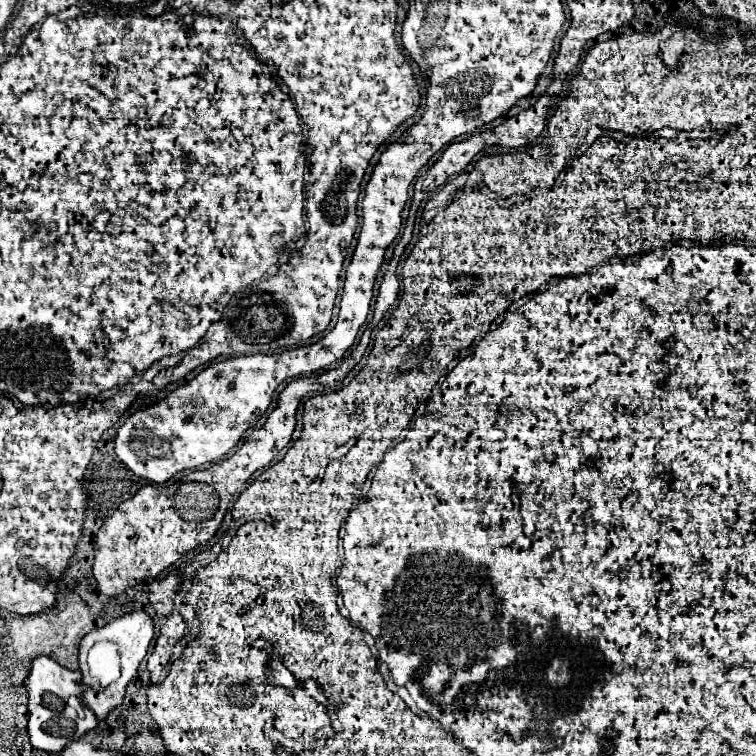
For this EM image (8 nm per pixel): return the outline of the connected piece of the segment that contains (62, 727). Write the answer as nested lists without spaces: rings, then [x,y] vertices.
[[[37,657],[37,659],[33,659],[29,675],[25,679],[25,691],[29,695],[27,731],[29,731],[31,745],[35,749],[59,753],[67,743],[77,741],[83,733],[87,733],[89,729],[93,729],[97,725],[97,717],[89,707],[85,707],[85,719],[81,719],[79,713],[69,705],[69,699],[73,695],[83,693],[83,687],[79,683],[79,671],[69,671],[49,657]]]

